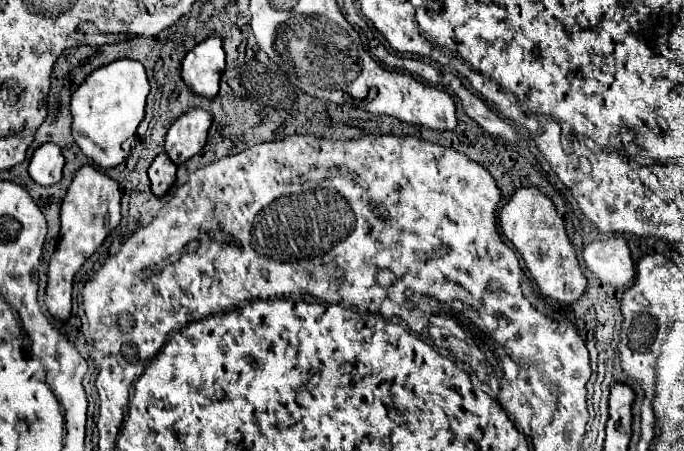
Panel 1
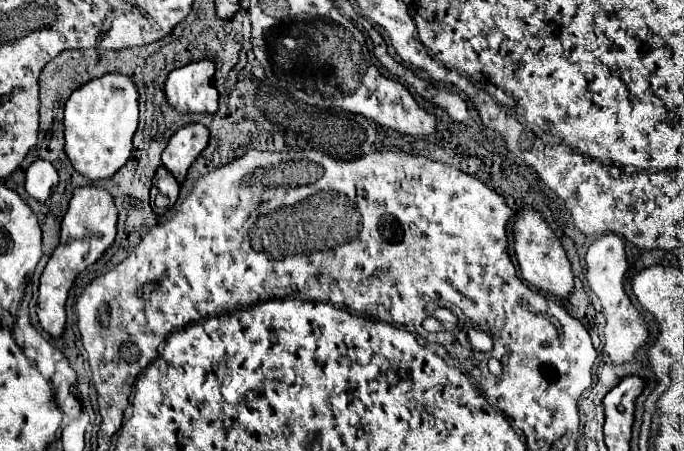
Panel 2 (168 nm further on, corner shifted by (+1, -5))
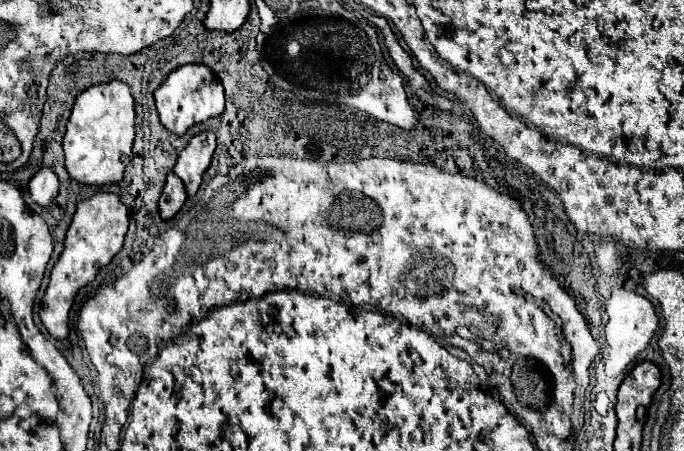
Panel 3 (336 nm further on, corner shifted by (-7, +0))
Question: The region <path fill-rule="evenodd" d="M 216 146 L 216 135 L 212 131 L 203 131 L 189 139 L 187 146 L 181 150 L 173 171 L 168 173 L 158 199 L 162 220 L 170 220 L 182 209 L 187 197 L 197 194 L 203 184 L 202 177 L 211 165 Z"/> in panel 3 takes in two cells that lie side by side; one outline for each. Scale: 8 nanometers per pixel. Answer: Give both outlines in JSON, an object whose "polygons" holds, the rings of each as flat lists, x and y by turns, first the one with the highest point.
{"polygons":[[[203,131,189,139,187,146,181,150,173,174,182,180,187,197,195,196,201,188,202,177,211,165,216,146,215,133]],[[170,171,160,199,158,199,158,208,162,220,170,220,182,209,186,200,186,190,182,180,173,174,173,171]]]}

